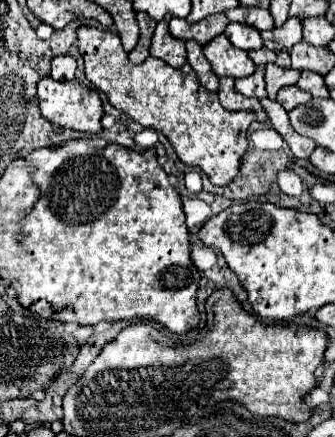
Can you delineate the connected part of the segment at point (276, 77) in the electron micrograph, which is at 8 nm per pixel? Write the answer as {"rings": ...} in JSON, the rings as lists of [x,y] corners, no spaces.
{"rings":[[[268,63],[266,65],[266,91],[268,91],[268,97],[270,99],[276,99],[276,93],[286,87],[286,85],[296,85],[298,79],[300,79],[300,73],[298,69],[284,69],[284,67],[278,67],[276,63]]]}

